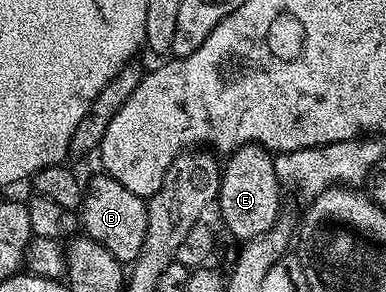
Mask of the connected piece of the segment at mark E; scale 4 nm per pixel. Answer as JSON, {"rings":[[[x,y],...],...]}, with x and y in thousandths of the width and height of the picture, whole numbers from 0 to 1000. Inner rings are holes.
{"rings":[[[663,493],[609,514],[580,545],[573,640],[562,661],[557,705],[560,716],[573,716],[573,747],[583,757],[583,774],[593,784],[598,812],[617,815],[617,832],[632,836],[650,825],[661,808],[681,808],[681,795],[699,788],[723,753],[725,733],[718,729],[728,719],[733,640],[718,620],[707,548],[710,531],[699,517],[681,514]]]}

